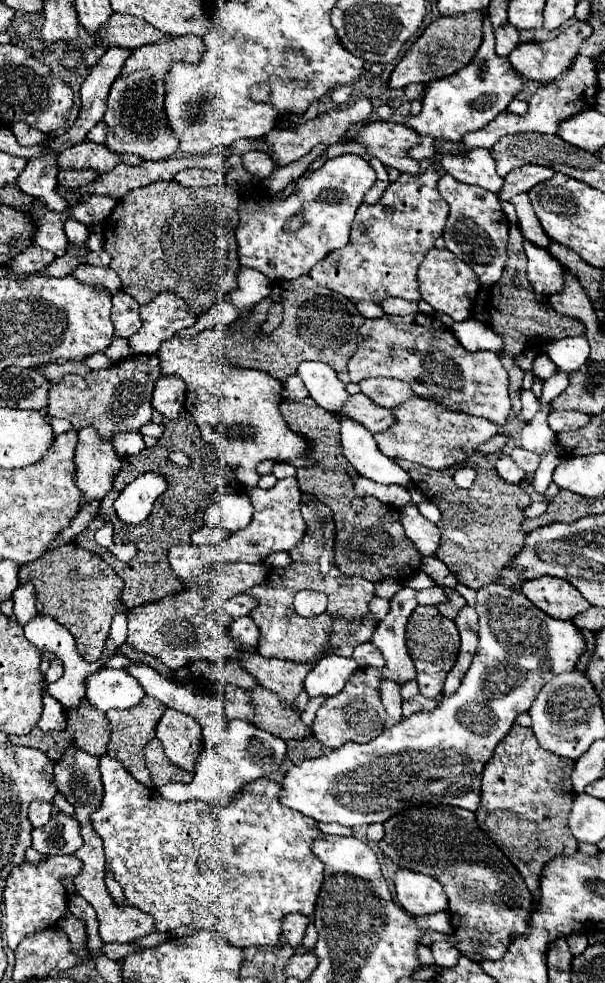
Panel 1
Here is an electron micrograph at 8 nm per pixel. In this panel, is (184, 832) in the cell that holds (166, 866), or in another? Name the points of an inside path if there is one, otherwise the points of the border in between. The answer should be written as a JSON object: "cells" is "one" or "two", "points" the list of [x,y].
{"cells":"one","points":[[162,865],[154,844]]}

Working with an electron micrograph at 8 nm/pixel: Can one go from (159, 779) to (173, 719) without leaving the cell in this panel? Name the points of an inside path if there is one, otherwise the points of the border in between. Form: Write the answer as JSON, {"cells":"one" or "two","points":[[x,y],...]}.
{"cells":"two","points":[[156,738],[162,742],[166,757],[171,759],[174,765],[177,765],[184,771],[193,772]]}

